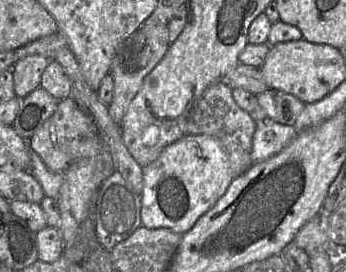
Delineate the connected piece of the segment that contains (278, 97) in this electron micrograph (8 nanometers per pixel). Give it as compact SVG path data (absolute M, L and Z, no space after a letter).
M268 89L256 95L259 105L269 121L293 125L307 104L280 90Z

